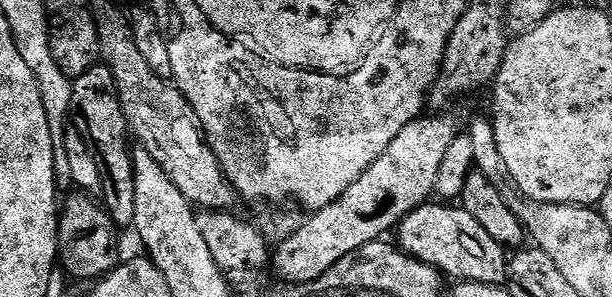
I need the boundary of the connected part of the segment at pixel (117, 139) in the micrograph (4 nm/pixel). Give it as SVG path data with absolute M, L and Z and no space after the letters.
M103 65L86 69L82 77L72 84L72 109L70 119L75 130L82 133L94 161L98 161L98 173L102 177L99 194L104 195L103 206L117 228L131 228L136 222L134 213L135 175L132 164L133 144L130 142L130 132L126 113L122 113L120 99L116 95L114 73Z

